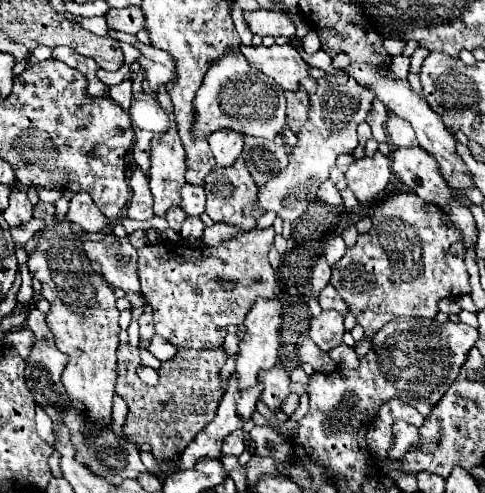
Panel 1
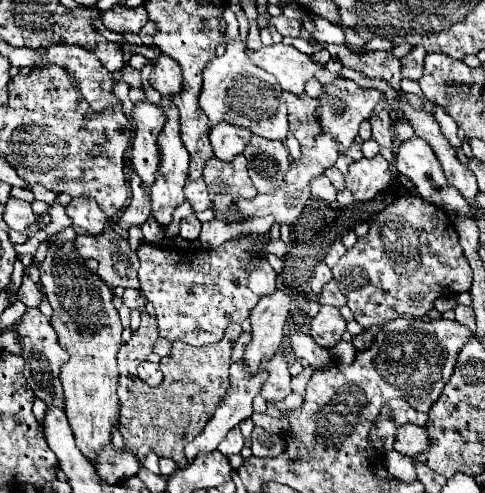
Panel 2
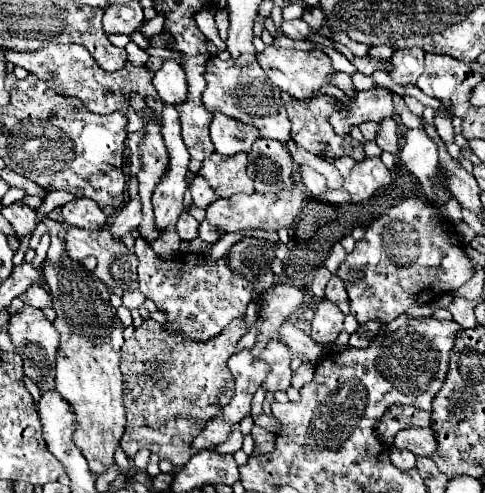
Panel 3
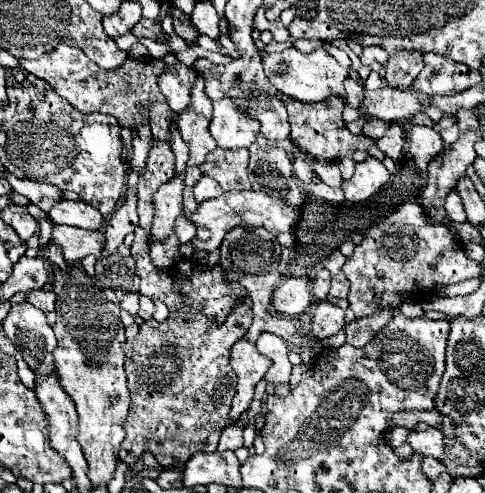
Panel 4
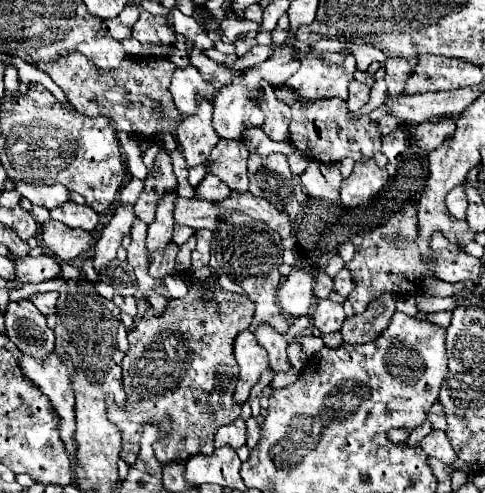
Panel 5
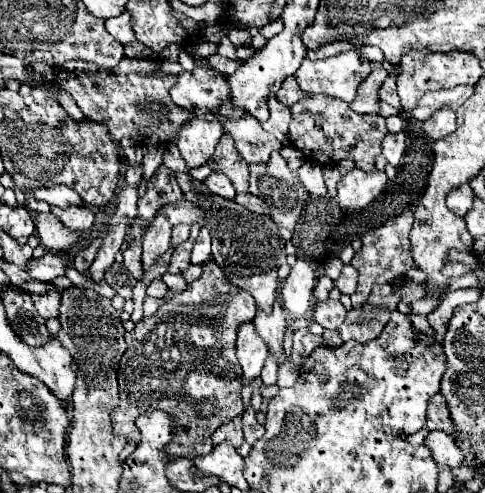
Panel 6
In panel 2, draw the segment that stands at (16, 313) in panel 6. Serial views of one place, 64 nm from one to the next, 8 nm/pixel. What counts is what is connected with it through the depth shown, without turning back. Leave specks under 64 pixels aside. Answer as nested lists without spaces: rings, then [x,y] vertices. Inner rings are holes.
[[[28,308],[28,312],[24,314],[24,318],[18,322],[16,332],[20,334],[20,342],[24,344],[22,358],[26,360],[24,378],[26,378],[28,388],[36,394],[36,398],[40,398],[42,402],[46,402],[46,406],[64,408],[64,394],[60,390],[60,378],[58,378],[58,374],[60,374],[60,368],[64,366],[64,362],[68,360],[68,354],[58,346],[56,332],[50,326],[48,318],[38,308]]]

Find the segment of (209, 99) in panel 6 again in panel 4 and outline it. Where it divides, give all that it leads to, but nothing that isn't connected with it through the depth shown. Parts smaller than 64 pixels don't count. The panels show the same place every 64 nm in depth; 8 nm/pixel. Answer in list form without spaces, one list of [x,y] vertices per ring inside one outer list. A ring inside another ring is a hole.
[[[168,64],[160,74],[158,88],[164,94],[168,106],[180,112],[190,106],[190,88],[196,82],[196,72],[184,64]]]

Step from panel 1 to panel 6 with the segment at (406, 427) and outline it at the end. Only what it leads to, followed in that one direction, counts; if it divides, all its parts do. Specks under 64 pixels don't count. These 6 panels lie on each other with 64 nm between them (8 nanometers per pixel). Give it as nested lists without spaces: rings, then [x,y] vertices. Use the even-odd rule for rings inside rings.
[[[430,431],[424,444],[429,447],[433,458],[438,464],[444,464],[444,466],[454,468],[454,466],[460,466],[462,460],[464,460],[464,454],[456,446],[454,438],[443,431]]]

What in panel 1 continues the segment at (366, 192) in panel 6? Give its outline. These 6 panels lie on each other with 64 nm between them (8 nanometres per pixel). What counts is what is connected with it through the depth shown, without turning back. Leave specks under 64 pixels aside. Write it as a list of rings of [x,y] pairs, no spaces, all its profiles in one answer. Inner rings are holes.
[[[380,152],[352,162],[346,172],[348,188],[354,192],[358,202],[372,200],[380,190],[386,188],[388,180],[390,180],[390,158]]]

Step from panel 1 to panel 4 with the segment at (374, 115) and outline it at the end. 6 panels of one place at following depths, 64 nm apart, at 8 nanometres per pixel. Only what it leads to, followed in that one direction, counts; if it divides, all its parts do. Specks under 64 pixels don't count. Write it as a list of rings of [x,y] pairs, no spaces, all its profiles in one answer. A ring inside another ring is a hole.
[[[392,122],[392,124],[388,126],[386,134],[378,140],[376,146],[378,146],[386,156],[390,156],[392,160],[398,160],[398,158],[402,156],[404,144],[406,144],[406,140],[404,140],[404,130],[402,130],[402,126],[396,124],[396,122]]]

